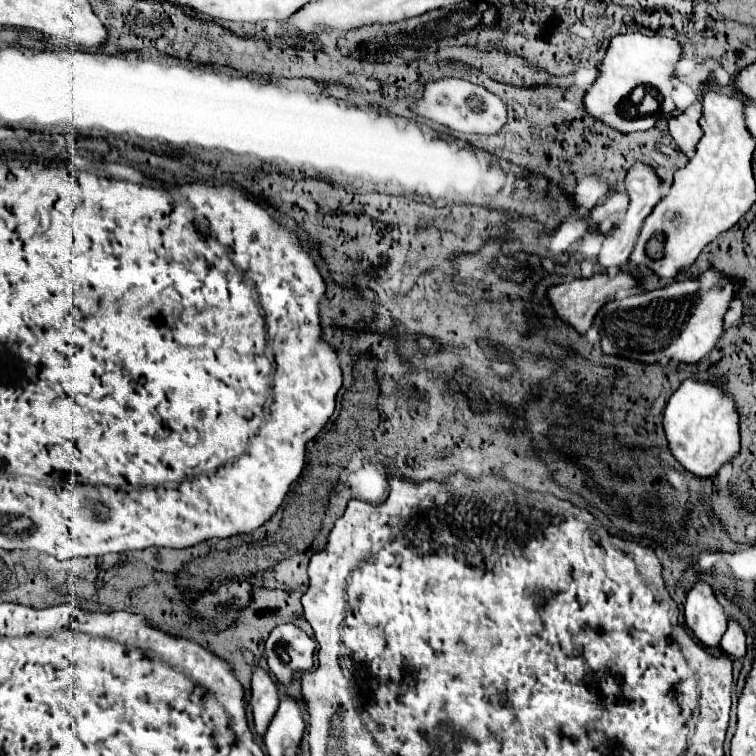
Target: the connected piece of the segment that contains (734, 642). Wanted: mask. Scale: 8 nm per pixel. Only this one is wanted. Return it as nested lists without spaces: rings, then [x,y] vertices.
[[[733,617],[727,619],[727,631],[721,637],[721,647],[725,653],[731,653],[739,659],[745,655],[745,631]]]

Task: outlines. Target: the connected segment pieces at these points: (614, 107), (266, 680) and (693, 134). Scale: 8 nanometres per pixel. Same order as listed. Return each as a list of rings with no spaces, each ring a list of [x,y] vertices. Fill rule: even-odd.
[[[643,33],[613,37],[605,59],[599,63],[599,77],[585,95],[585,107],[589,115],[621,133],[651,129],[659,117],[667,115],[667,111],[673,113],[677,109],[671,99],[671,91],[673,73],[681,55],[683,49],[679,41],[671,37],[649,37]],[[665,95],[669,95],[669,101],[665,99]]]
[[[257,667],[251,679],[251,711],[253,711],[253,723],[259,737],[265,735],[267,723],[271,721],[271,715],[275,715],[279,707],[279,695],[277,695],[277,683],[271,677],[271,673],[263,667]]]
[[[697,99],[693,105],[689,105],[685,109],[685,117],[687,121],[679,121],[679,115],[677,117],[671,117],[669,119],[669,131],[671,131],[671,137],[675,139],[675,143],[679,145],[679,149],[691,157],[695,155],[695,147],[699,143],[699,139],[703,137],[703,129],[699,125],[699,119],[701,119],[701,99]]]

